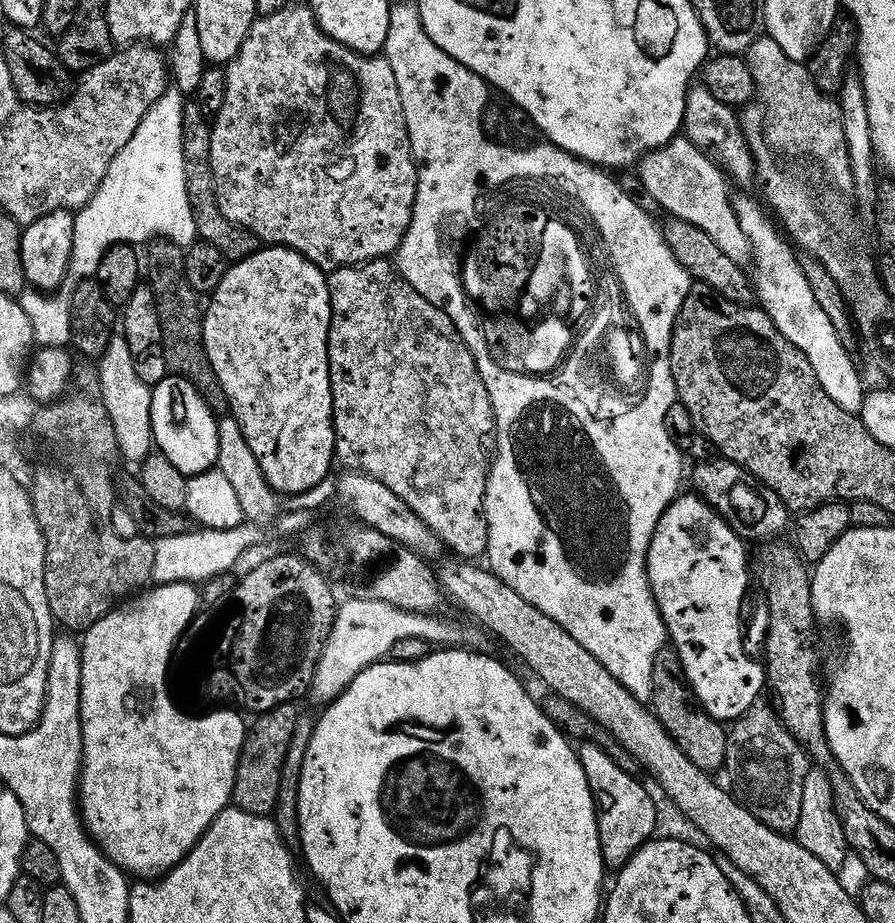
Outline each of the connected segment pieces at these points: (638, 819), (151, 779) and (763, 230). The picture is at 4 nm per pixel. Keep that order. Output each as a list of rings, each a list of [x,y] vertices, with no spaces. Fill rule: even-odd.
[[[579,745],[578,755],[596,803],[596,821],[604,863],[608,866],[623,866],[630,862],[634,853],[642,850],[644,844],[657,839],[658,832],[652,829],[651,816],[656,804],[651,794],[626,769],[619,768],[598,745]]]
[[[162,584],[149,587],[139,594],[133,595],[127,602],[106,613],[99,622],[83,633],[80,647],[81,682],[80,682],[80,722],[81,736],[84,739],[82,765],[82,824],[87,835],[98,845],[104,856],[111,860],[117,868],[125,873],[140,876],[136,878],[152,878],[157,874],[166,874],[180,864],[201,838],[208,827],[215,822],[218,814],[232,804],[232,791],[236,785],[236,771],[240,765],[240,752],[244,748],[246,735],[245,717],[233,714],[226,722],[201,722],[192,724],[192,720],[184,712],[176,709],[172,696],[168,693],[170,677],[166,674],[166,666],[173,663],[176,643],[188,630],[188,623],[194,618],[193,613],[176,612],[177,585]]]
[[[740,196],[734,203],[736,217],[742,226],[742,234],[746,234],[748,239],[751,259],[753,261],[756,259],[754,292],[755,295],[756,292],[760,295],[759,307],[767,312],[768,317],[776,323],[776,329],[793,344],[804,346],[807,345],[806,342],[812,335],[820,336],[824,332],[822,309],[816,303],[816,295],[808,281],[805,267],[801,267],[796,261],[797,253],[790,244],[788,246],[784,242],[785,237],[778,231],[777,225],[775,223],[772,225],[768,221],[764,214],[765,209],[761,208],[748,196]],[[820,320],[822,325],[820,325]]]

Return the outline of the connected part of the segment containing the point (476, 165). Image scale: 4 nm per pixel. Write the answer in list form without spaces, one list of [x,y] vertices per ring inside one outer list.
[[[397,3],[393,7],[383,55],[394,72],[398,94],[404,95],[404,125],[408,127],[408,145],[412,148],[418,176],[496,176],[496,148],[480,140],[480,104],[484,104],[489,85],[469,68],[450,58],[428,37],[415,3]]]

